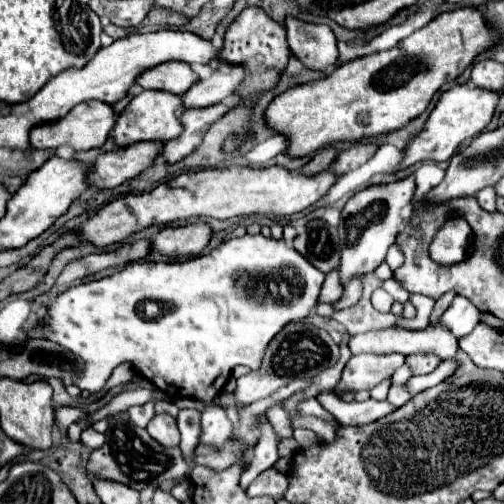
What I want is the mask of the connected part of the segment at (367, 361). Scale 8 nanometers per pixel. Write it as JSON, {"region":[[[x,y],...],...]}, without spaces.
{"region":[[[358,354],[352,356],[342,372],[342,380],[336,386],[338,392],[372,390],[378,382],[392,376],[396,368],[404,364],[402,354]]]}

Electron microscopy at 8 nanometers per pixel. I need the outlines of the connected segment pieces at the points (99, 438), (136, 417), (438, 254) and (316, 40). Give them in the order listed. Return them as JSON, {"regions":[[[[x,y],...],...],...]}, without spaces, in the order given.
{"regions":[[[[86,428],[84,432],[82,432],[82,438],[80,438],[88,448],[92,448],[92,450],[96,450],[96,448],[102,448],[102,444],[104,444],[104,434],[100,434],[100,432],[96,432],[94,428]]],[[[148,402],[148,404],[144,404],[144,406],[130,406],[126,412],[128,412],[130,420],[132,420],[136,426],[140,426],[140,428],[146,428],[146,424],[150,422],[150,418],[156,414],[156,412],[154,412],[154,402]]],[[[450,217],[436,232],[428,254],[438,266],[452,266],[468,258],[472,244],[472,228],[463,217]]],[[[296,18],[286,20],[292,54],[314,72],[324,72],[338,62],[336,36],[324,24],[306,24]]]]}

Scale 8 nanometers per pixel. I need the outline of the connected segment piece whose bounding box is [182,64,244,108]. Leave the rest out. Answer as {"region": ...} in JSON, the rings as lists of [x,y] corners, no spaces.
{"region":[[[220,64],[208,78],[192,84],[192,90],[182,96],[182,104],[184,108],[214,106],[226,96],[232,96],[240,78],[244,78],[244,70],[240,70],[240,66]]]}

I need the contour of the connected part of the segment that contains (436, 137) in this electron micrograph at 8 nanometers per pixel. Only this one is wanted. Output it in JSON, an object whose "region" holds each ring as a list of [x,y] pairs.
{"region":[[[464,84],[464,86],[452,86],[450,90],[446,90],[436,108],[432,110],[432,114],[426,120],[426,126],[410,138],[410,142],[404,148],[404,158],[400,160],[400,164],[394,170],[404,170],[412,164],[424,162],[424,160],[434,160],[434,162],[446,162],[452,158],[452,154],[456,152],[456,148],[466,140],[466,138],[474,138],[478,136],[492,120],[496,102],[498,102],[500,94],[492,94],[488,90],[478,90],[472,84]]]}

